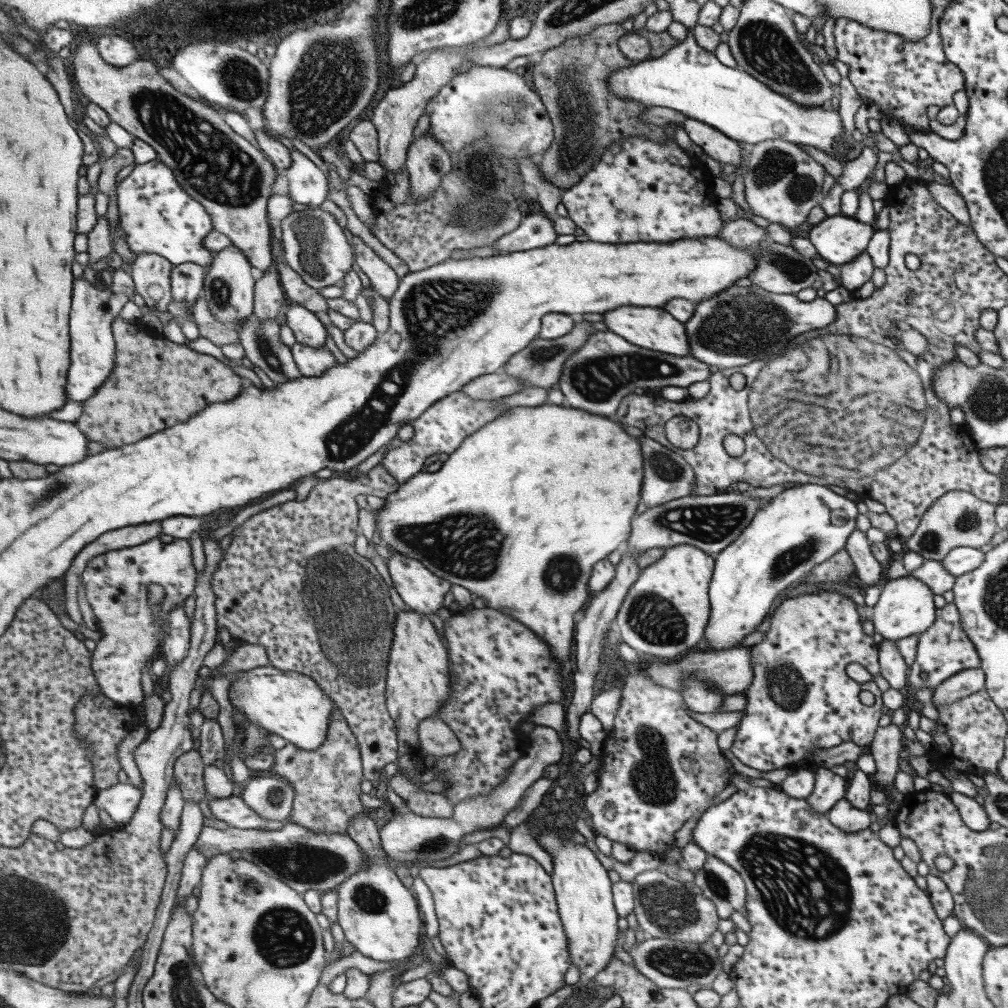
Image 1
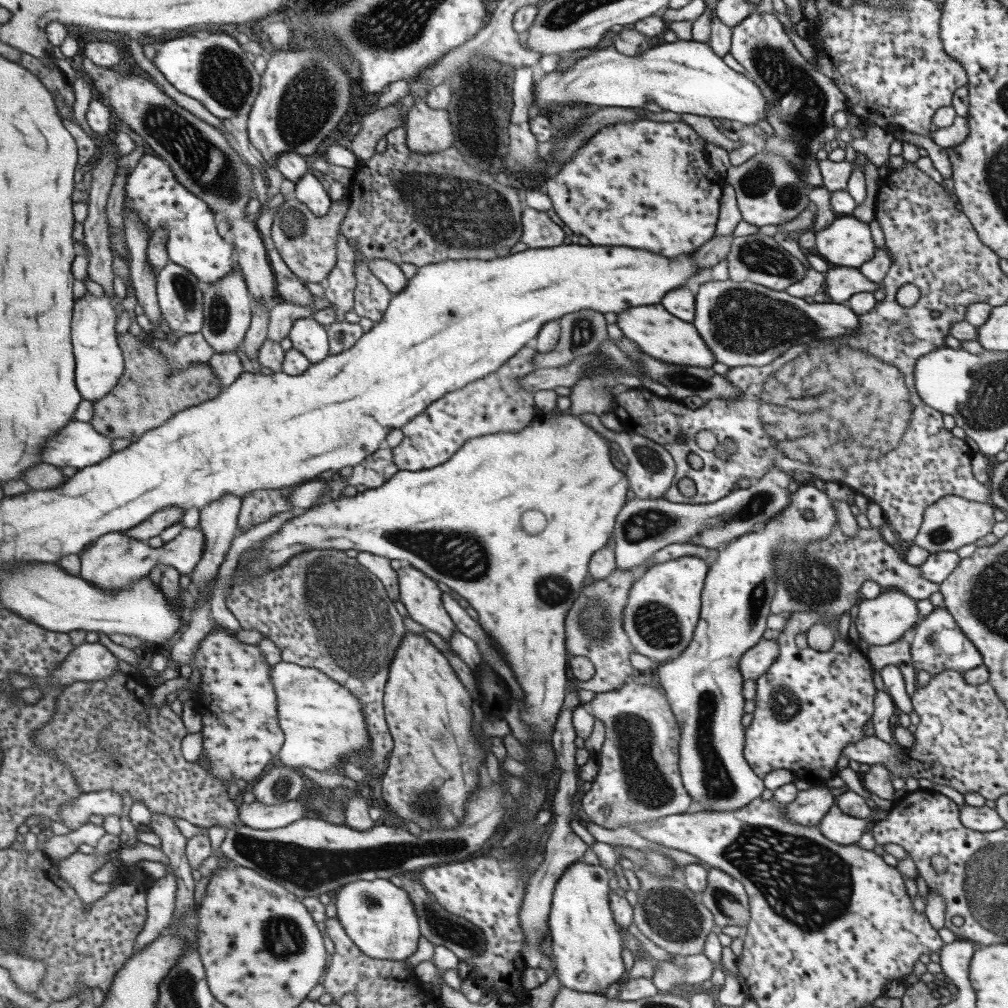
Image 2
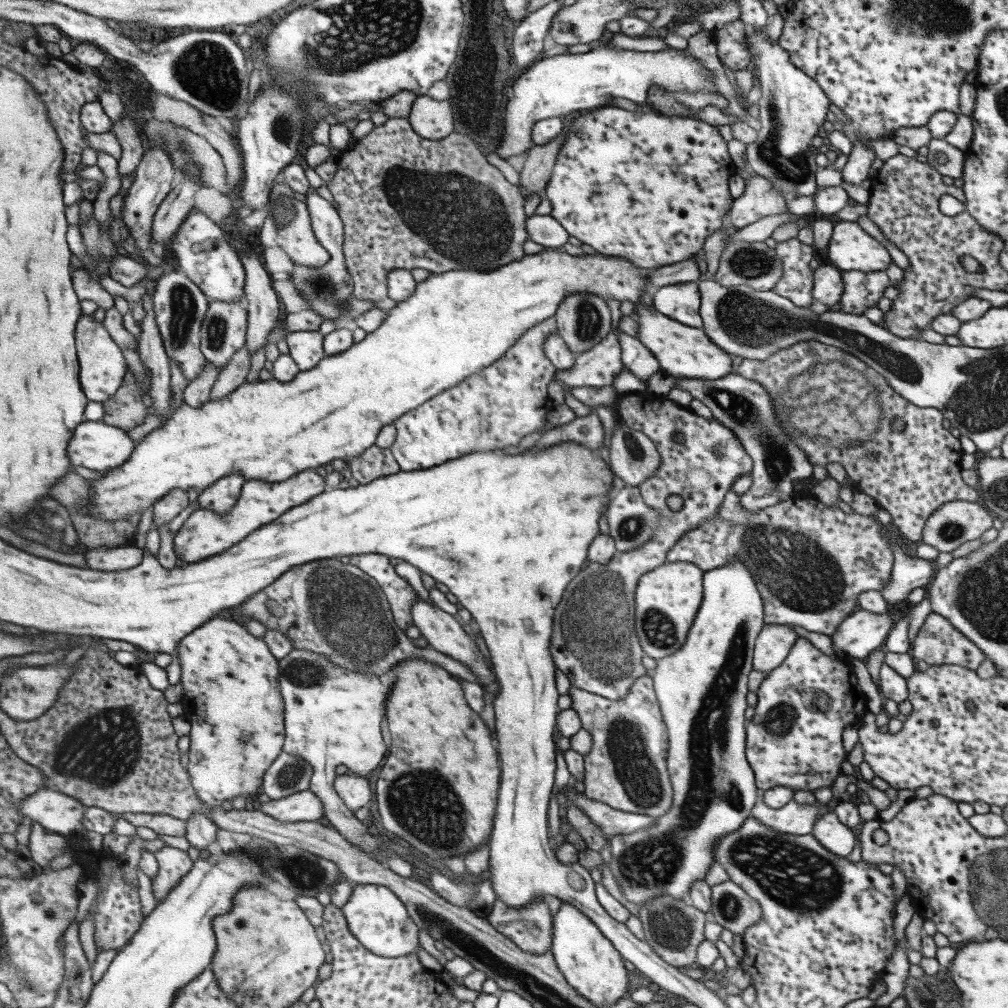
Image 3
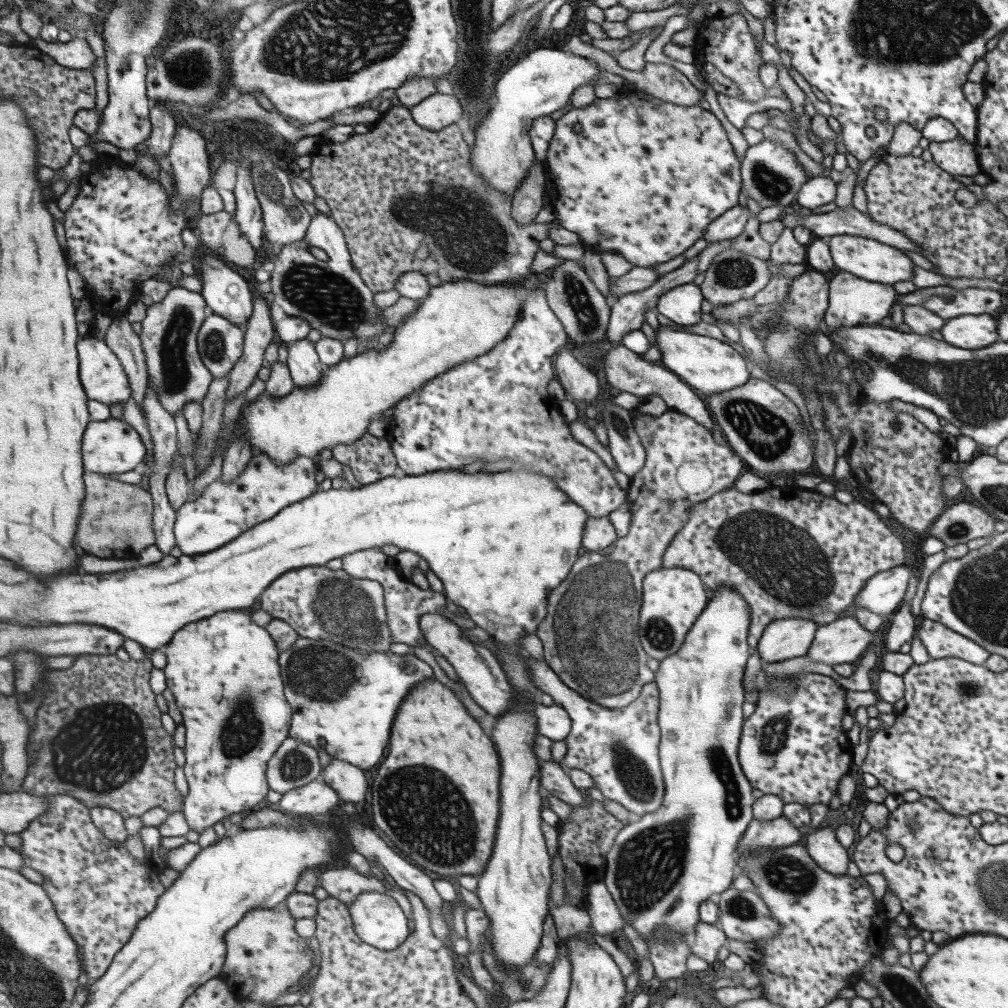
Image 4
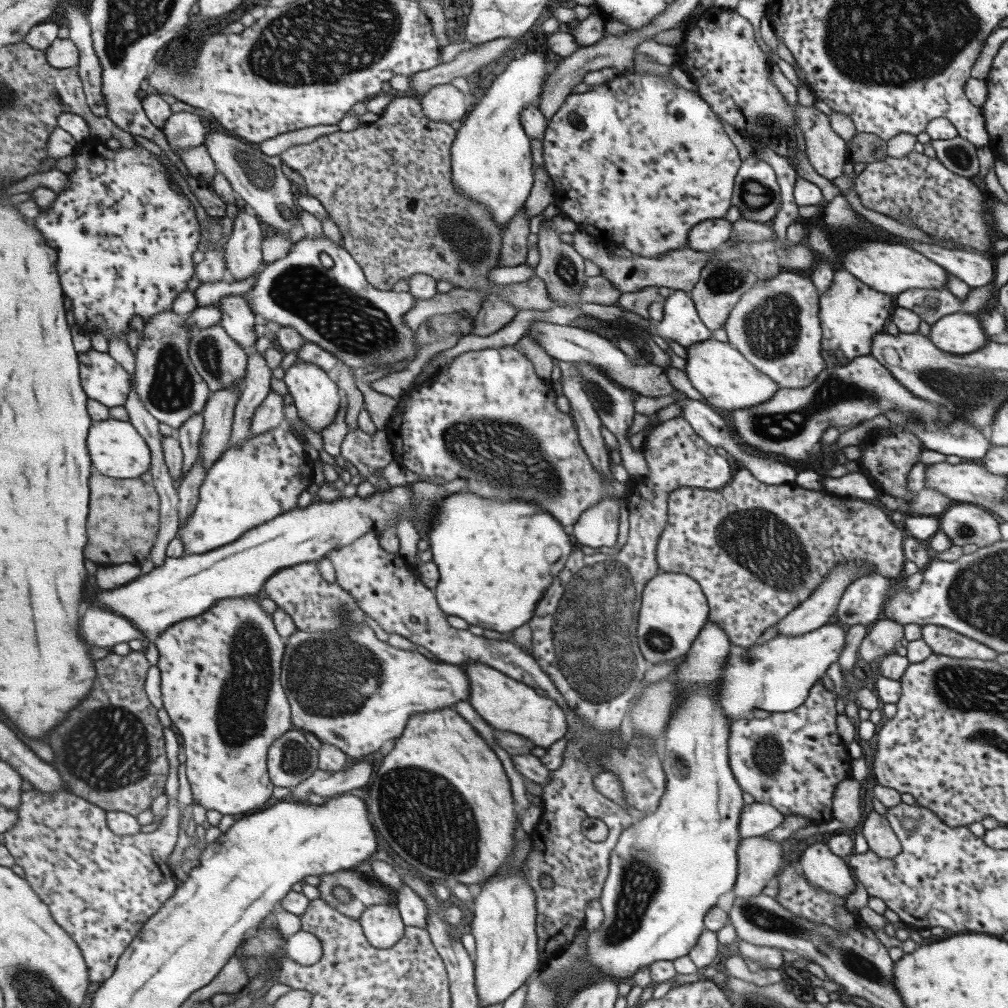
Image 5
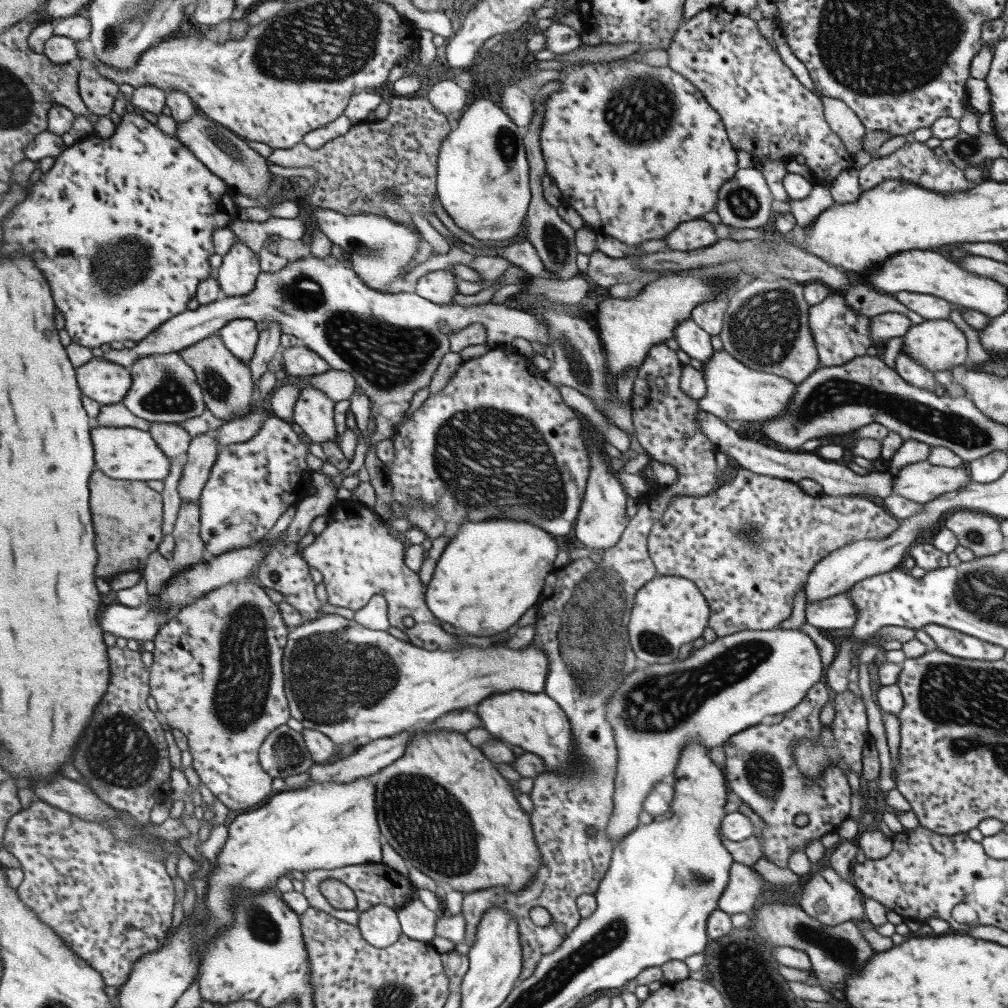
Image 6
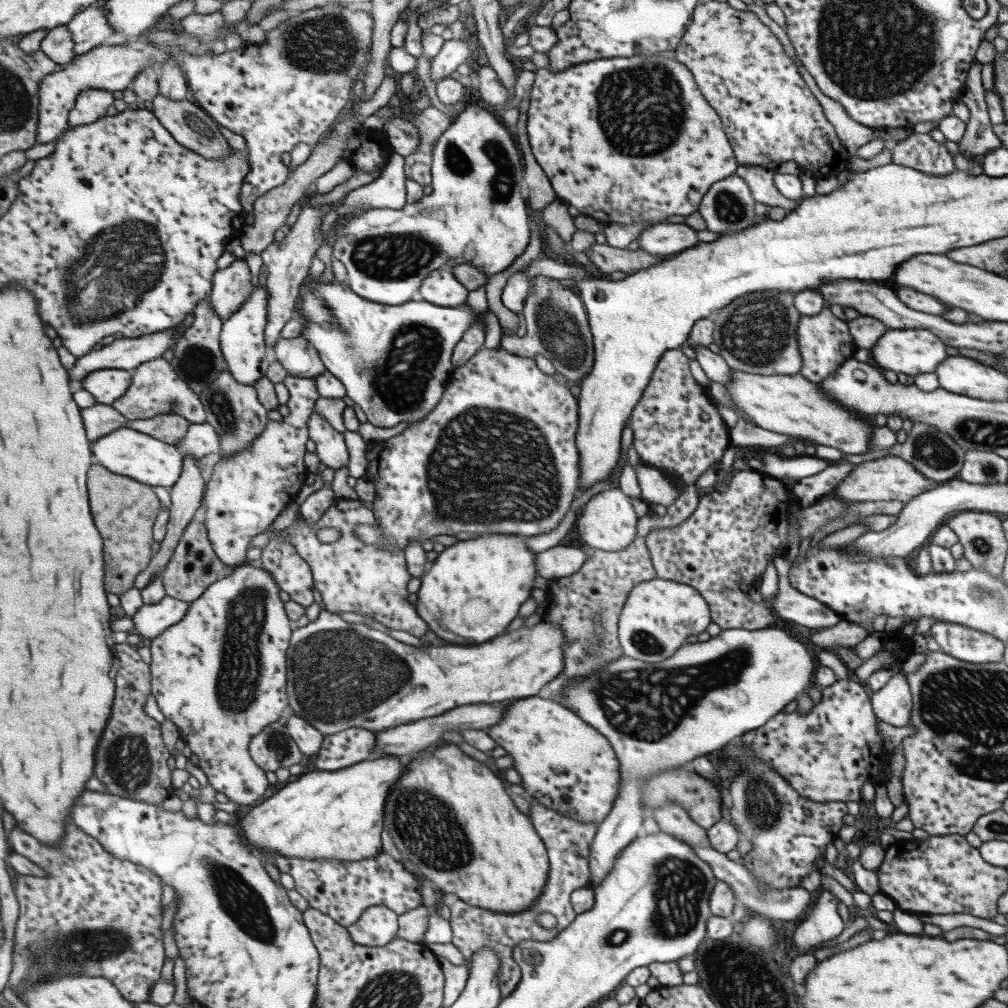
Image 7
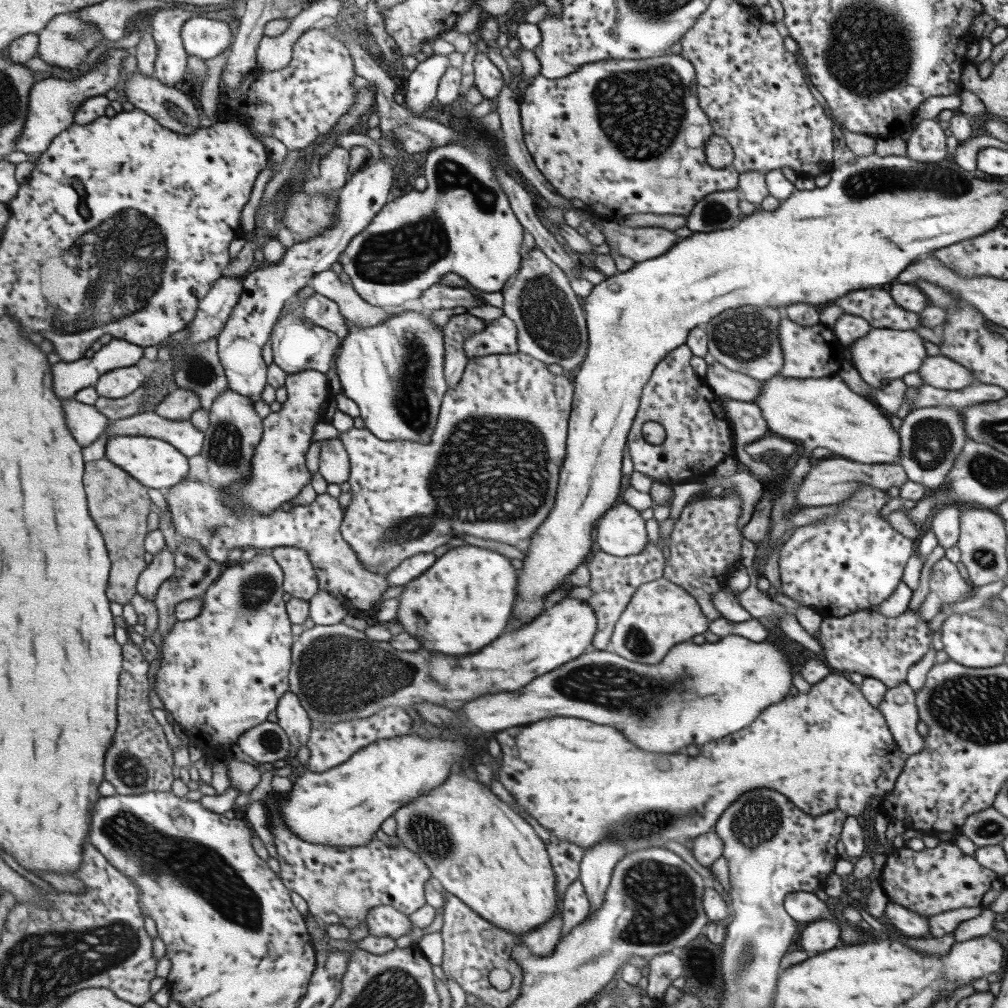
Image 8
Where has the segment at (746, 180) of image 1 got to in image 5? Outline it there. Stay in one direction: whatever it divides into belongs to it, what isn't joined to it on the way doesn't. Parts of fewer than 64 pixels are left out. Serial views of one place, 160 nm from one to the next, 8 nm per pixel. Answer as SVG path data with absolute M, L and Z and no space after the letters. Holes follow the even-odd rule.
M724 217L694 224L687 235L687 247L694 251L714 251L730 238L732 223Z

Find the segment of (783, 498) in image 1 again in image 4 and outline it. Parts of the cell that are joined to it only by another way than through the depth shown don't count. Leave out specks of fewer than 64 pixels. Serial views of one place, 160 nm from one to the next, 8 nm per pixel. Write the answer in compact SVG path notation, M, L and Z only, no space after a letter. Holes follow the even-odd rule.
M719 587L712 595L685 634L677 652L658 661L658 668L654 671L653 681L658 690L656 719L660 728L658 759L664 782L662 803L655 812L623 826L605 860L602 881L621 918L624 922L631 922L645 944L663 926L674 933L691 936L699 922L699 903L714 899L732 883L737 872L738 840L753 819L752 786L737 758L744 721L741 704L746 699L742 686L743 670L752 651L747 642L749 608L738 592L729 587Z

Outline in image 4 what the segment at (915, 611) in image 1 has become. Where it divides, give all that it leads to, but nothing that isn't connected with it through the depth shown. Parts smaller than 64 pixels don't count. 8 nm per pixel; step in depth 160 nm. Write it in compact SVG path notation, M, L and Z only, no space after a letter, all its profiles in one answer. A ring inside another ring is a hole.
M849 612L816 628L809 650L804 654L810 663L827 666L857 660L873 642L873 632L862 628Z

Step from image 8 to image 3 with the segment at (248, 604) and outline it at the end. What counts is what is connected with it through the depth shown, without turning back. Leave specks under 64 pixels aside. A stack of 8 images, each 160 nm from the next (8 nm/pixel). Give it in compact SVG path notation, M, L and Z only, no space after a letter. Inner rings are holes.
M221 616L188 634L181 640L177 651L184 690L181 699L185 709L183 716L191 724L190 763L187 767L199 798L208 808L208 812L196 812L188 821L186 838L190 846L205 850L218 840L220 829L212 820L210 810L218 809L225 800L235 800L237 796L254 799L261 792L265 773L284 751L286 720L284 695L280 688L281 667L280 660L263 637L255 637L247 632L246 627Z

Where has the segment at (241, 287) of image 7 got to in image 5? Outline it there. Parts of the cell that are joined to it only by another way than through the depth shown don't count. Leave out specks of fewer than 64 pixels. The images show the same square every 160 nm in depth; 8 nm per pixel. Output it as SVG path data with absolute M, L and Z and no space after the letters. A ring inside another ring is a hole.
M243 205L233 210L234 229L230 239L224 244L227 270L237 281L251 278L251 276L260 273L264 262L263 241L266 233L261 228L261 220L260 222L259 219L257 220L258 215L249 214L247 210L243 209Z

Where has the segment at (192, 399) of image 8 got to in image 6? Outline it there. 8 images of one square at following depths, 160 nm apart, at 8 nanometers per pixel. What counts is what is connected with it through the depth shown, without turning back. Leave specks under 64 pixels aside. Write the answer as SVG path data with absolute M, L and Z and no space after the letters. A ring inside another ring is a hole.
M152 422L153 426L148 432L151 438L157 442L159 448L164 449L168 457L174 460L187 454L193 437L181 428L178 423Z

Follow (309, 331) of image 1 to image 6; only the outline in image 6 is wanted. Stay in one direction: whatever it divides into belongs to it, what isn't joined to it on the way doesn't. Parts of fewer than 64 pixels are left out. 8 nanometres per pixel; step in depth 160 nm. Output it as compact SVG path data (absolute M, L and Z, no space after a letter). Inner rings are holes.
M287 375L282 384L298 384L300 386L300 397L292 408L293 422L296 423L302 432L313 442L327 442L327 440L338 442L341 435L336 429L335 407L336 402L325 394L319 387L316 387L311 381L309 375Z

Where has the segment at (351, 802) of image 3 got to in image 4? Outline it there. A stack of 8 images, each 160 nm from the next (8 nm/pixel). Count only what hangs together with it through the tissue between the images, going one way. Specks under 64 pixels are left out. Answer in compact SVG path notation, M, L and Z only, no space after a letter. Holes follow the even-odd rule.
M333 758L324 767L324 781L339 793L343 801L361 802L367 796L367 776L362 768L350 762Z

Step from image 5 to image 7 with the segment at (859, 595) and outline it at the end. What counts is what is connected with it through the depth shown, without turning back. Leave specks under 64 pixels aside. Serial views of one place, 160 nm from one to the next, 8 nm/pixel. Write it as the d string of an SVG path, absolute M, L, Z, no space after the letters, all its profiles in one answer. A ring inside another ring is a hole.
M783 556L775 560L775 565L778 578L777 594L767 602L773 616L793 621L809 629L835 626L840 621L841 618L833 610L797 592L788 583L789 564Z

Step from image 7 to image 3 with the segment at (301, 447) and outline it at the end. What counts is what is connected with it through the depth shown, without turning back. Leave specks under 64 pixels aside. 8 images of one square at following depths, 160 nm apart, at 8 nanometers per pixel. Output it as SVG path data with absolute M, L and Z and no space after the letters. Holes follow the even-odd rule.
M308 469L289 481L273 483L258 479L247 481L233 511L217 513L211 509L199 508L190 514L175 535L175 550L178 558L185 563L193 564L229 550L235 544L245 541L245 538L257 530L279 519L289 510L301 504L305 505L309 500L325 493L328 489L325 487L324 477L321 470Z

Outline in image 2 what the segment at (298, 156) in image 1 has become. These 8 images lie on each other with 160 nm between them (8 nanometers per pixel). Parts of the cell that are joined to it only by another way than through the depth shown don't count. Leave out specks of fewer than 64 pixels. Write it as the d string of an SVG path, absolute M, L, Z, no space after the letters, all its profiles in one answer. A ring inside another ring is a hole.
M307 171L296 183L294 196L299 199L304 207L309 207L317 216L325 216L335 202L325 190L325 186L319 182L319 178L311 171Z

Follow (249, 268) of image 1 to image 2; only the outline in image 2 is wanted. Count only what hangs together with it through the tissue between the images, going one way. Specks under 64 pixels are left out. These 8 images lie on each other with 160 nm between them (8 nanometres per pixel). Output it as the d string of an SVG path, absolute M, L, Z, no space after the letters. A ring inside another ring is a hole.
M237 268L219 283L204 286L204 327L202 334L214 352L224 353L242 346L249 327L252 326L254 301L244 274Z

